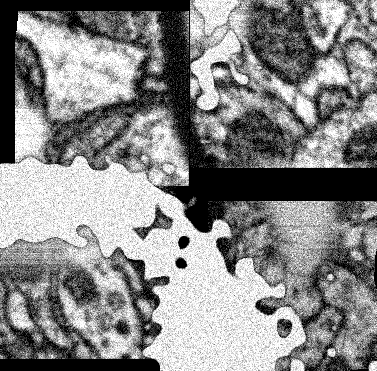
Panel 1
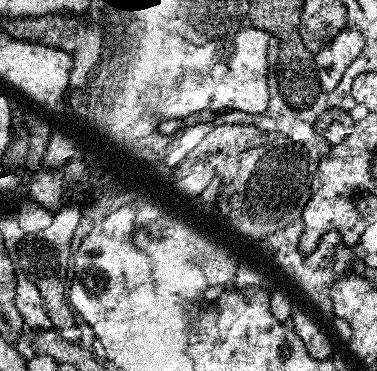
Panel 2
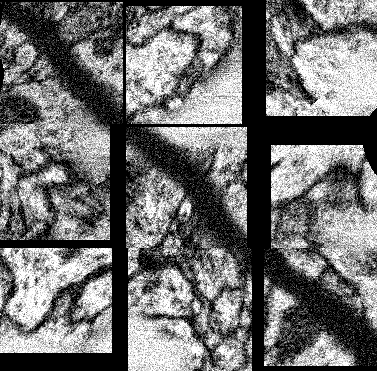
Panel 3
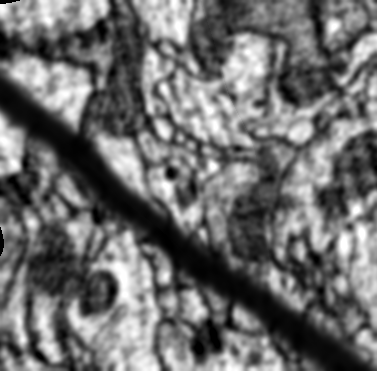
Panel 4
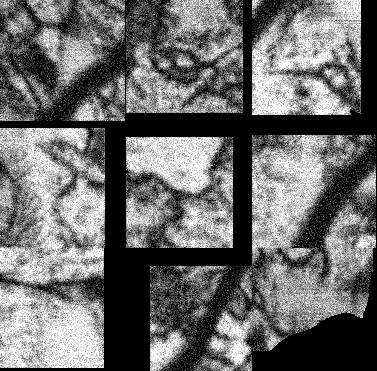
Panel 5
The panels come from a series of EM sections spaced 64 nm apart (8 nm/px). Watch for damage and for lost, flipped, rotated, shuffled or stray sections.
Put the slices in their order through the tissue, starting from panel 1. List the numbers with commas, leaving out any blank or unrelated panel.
1, 2, 4, 5, 3

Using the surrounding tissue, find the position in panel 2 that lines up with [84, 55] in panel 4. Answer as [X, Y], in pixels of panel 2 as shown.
[67, 44]

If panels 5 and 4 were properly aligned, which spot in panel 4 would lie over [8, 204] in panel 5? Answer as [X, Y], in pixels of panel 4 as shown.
[110, 64]

